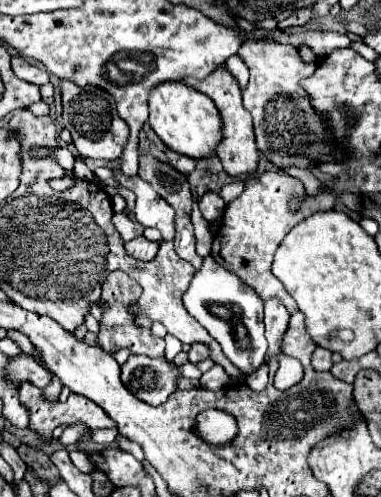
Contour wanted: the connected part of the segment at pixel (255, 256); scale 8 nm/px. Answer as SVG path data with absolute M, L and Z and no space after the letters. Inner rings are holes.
M266 172L262 176L252 176L244 180L244 192L230 204L226 204L220 228L212 242L212 258L236 274L246 286L250 286L262 300L278 298L290 314L298 312L294 300L286 294L282 288L282 282L272 274L272 256L278 248L278 244L284 240L284 236L304 218L308 218L314 212L330 210L334 206L334 196L328 192L322 192L318 196L306 194L300 180L288 176L288 174L276 174ZM294 196L302 196L302 204L298 210L290 210L290 200Z

